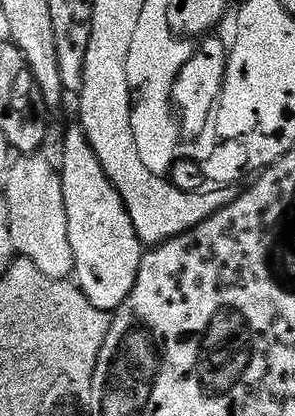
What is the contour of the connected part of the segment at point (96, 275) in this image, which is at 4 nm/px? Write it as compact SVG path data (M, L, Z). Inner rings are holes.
M76 123L64 135L60 177L64 189L65 213L68 214L75 280L92 305L101 311L117 312L135 287L144 245L132 225L131 215L119 191L104 173L95 150L87 141L87 135Z

